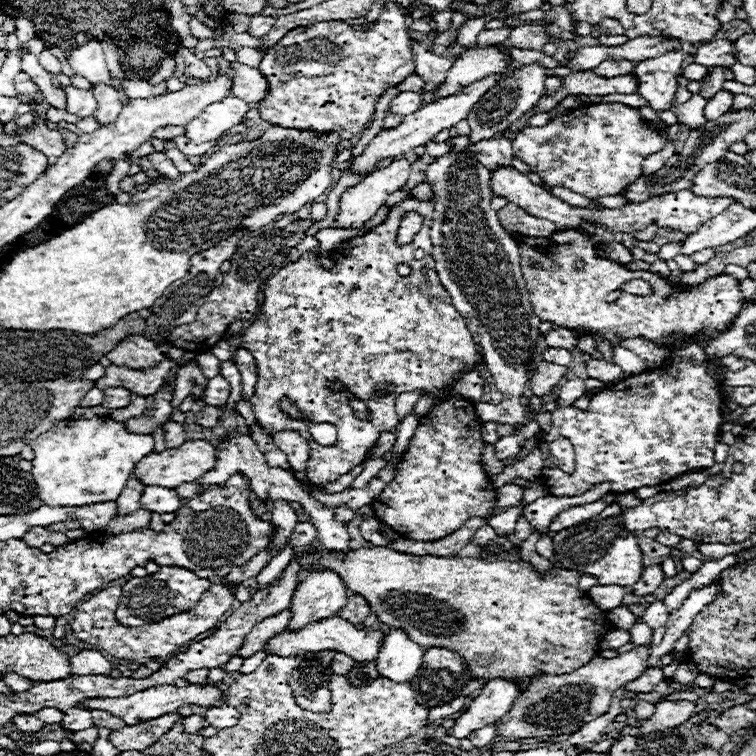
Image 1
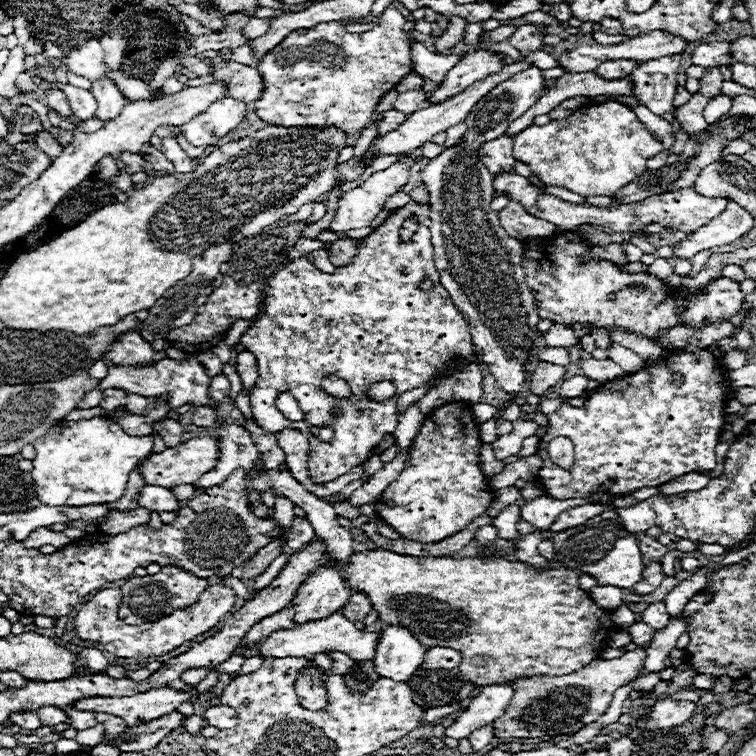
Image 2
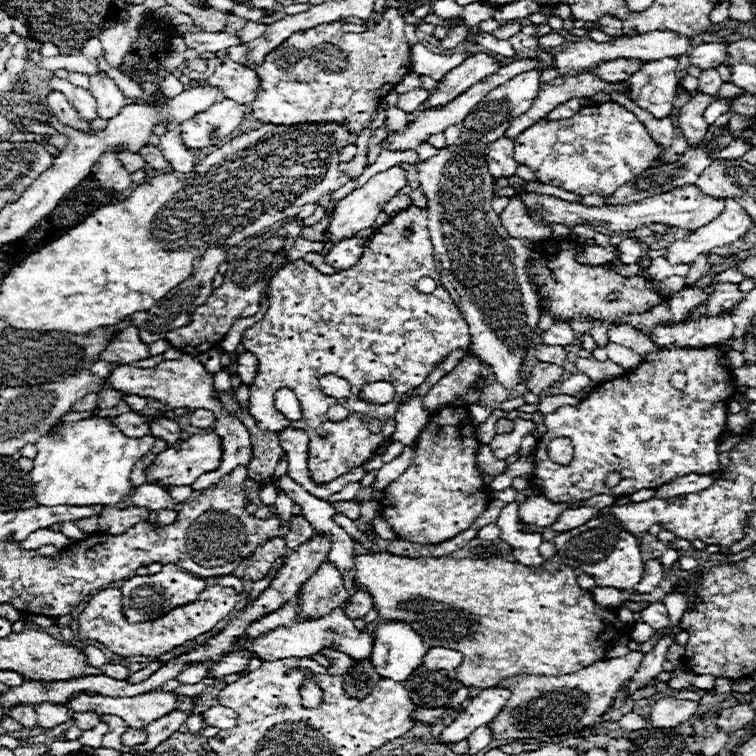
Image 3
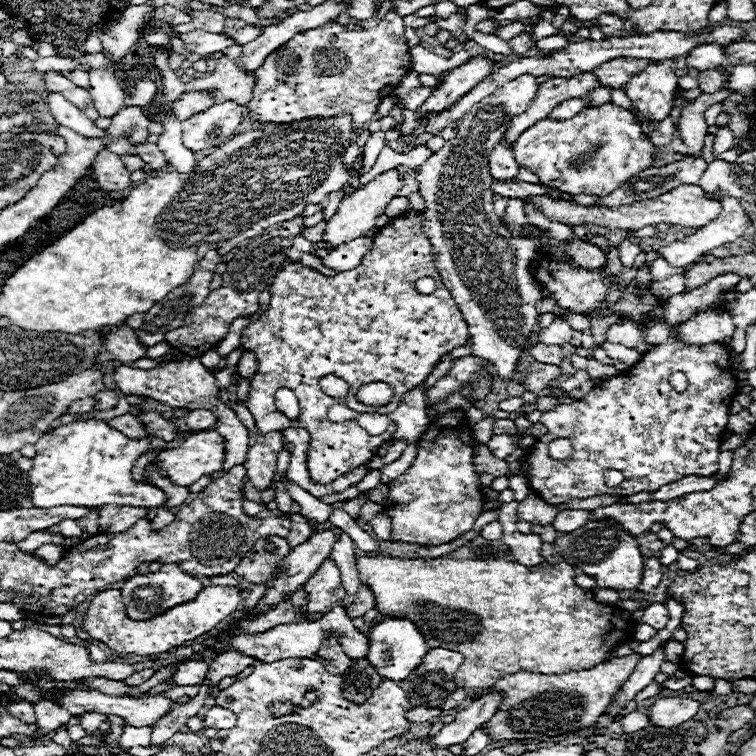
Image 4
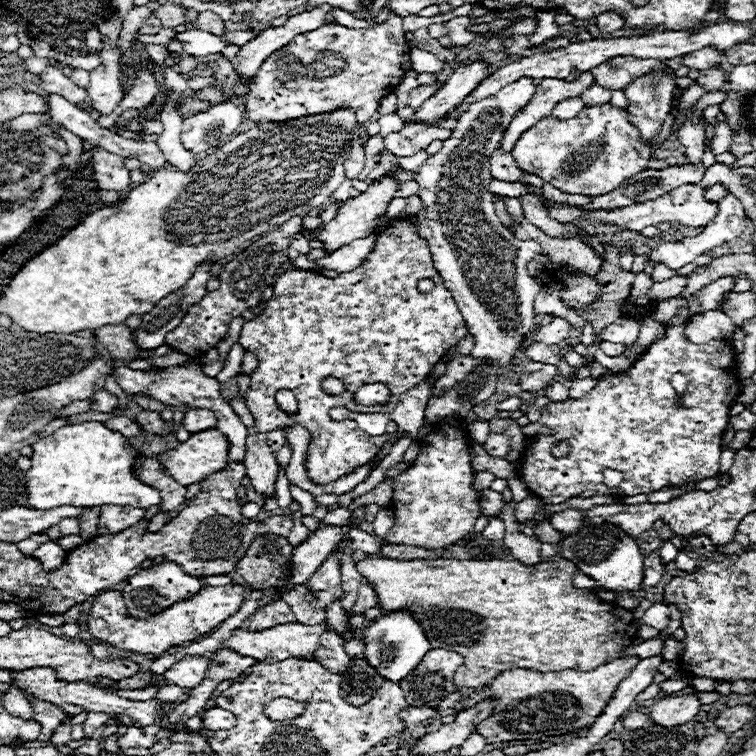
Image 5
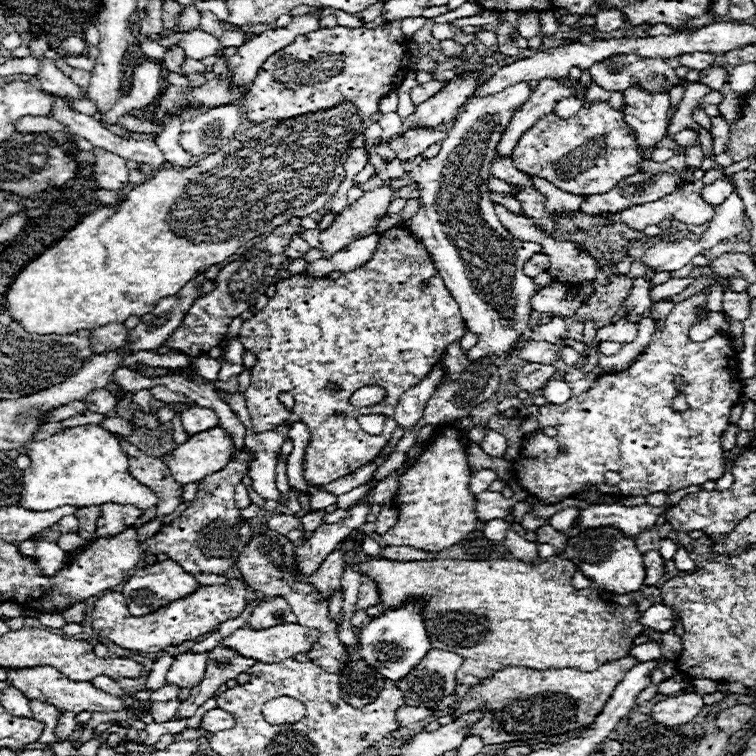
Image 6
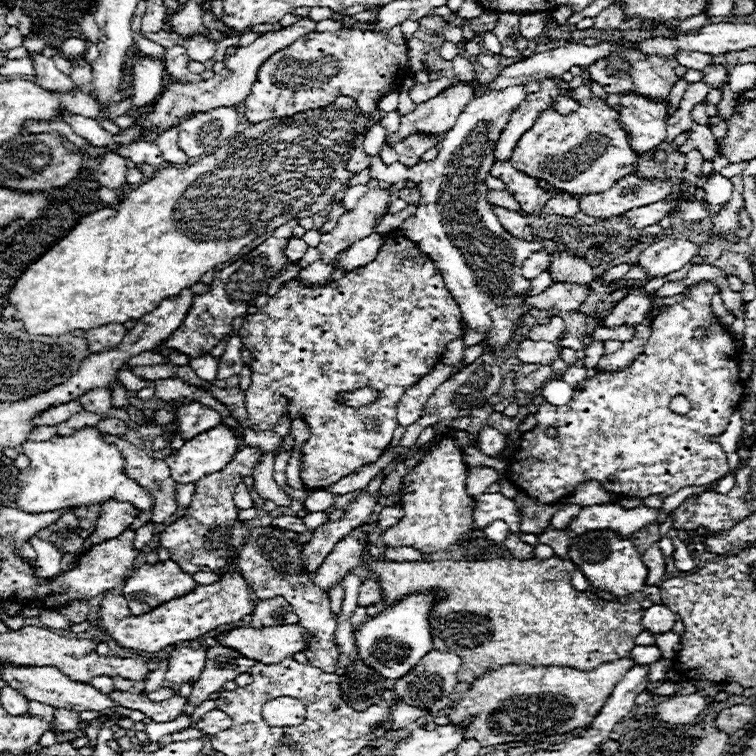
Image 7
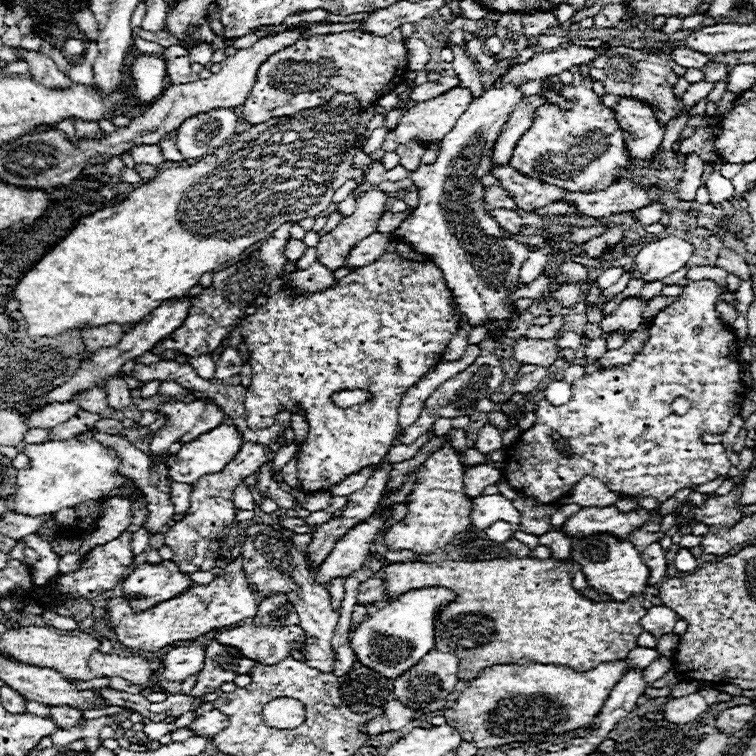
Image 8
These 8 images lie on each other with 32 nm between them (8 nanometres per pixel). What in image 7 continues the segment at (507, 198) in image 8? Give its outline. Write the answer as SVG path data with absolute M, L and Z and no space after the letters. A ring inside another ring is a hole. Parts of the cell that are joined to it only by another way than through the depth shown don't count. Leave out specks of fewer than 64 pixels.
M490 190L488 192L488 202L494 206L504 206L512 212L520 212L520 204L512 198L510 192L500 192L500 190Z

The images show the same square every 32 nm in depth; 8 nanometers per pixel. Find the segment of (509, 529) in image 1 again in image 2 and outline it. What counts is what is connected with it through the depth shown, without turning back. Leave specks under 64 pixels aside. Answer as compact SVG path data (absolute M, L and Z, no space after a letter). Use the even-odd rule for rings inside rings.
M512 504L512 506L504 508L492 522L494 522L494 528L498 528L500 538L514 540L514 538L518 538L518 530L516 530L518 520L520 520L520 506Z

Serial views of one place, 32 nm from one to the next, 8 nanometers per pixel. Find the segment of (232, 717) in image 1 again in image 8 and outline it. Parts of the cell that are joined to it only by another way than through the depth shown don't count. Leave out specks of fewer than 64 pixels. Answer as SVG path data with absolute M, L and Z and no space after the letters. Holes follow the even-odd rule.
M210 710L210 712L206 712L204 716L200 716L198 720L194 720L188 728L194 730L194 732L198 732L200 736L212 738L212 736L216 736L220 730L224 730L226 726L228 726L228 718L226 718L222 712L218 712L218 710Z

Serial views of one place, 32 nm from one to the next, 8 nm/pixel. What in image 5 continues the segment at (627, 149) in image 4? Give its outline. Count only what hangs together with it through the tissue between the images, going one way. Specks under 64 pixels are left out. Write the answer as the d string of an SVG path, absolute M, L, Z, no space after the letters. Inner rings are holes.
M602 104L588 106L570 120L552 116L542 118L518 138L512 156L520 170L540 176L562 192L602 196L618 188L622 180L642 172L652 158L652 146L642 142L640 132L630 124L626 110Z

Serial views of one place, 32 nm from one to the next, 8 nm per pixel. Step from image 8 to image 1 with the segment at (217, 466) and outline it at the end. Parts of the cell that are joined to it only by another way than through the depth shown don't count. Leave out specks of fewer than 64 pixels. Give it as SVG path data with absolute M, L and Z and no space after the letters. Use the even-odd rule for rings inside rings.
M188 440L178 448L168 448L162 452L152 452L150 456L144 456L136 468L134 468L134 476L144 484L144 486L162 486L170 489L180 486L182 482L190 482L190 480L198 480L200 476L204 476L208 470L214 468L216 462L216 454L214 454L214 446L210 442L204 440Z

